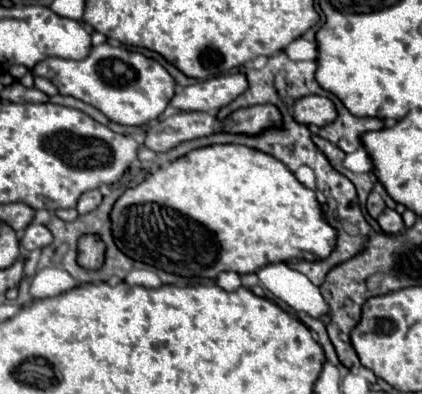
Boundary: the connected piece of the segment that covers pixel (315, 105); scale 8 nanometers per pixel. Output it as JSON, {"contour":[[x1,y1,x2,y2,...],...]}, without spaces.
{"contour":[[303,96,293,104,293,118,299,124,313,124,313,126,327,126,335,120,337,112,329,98,325,96]]}

